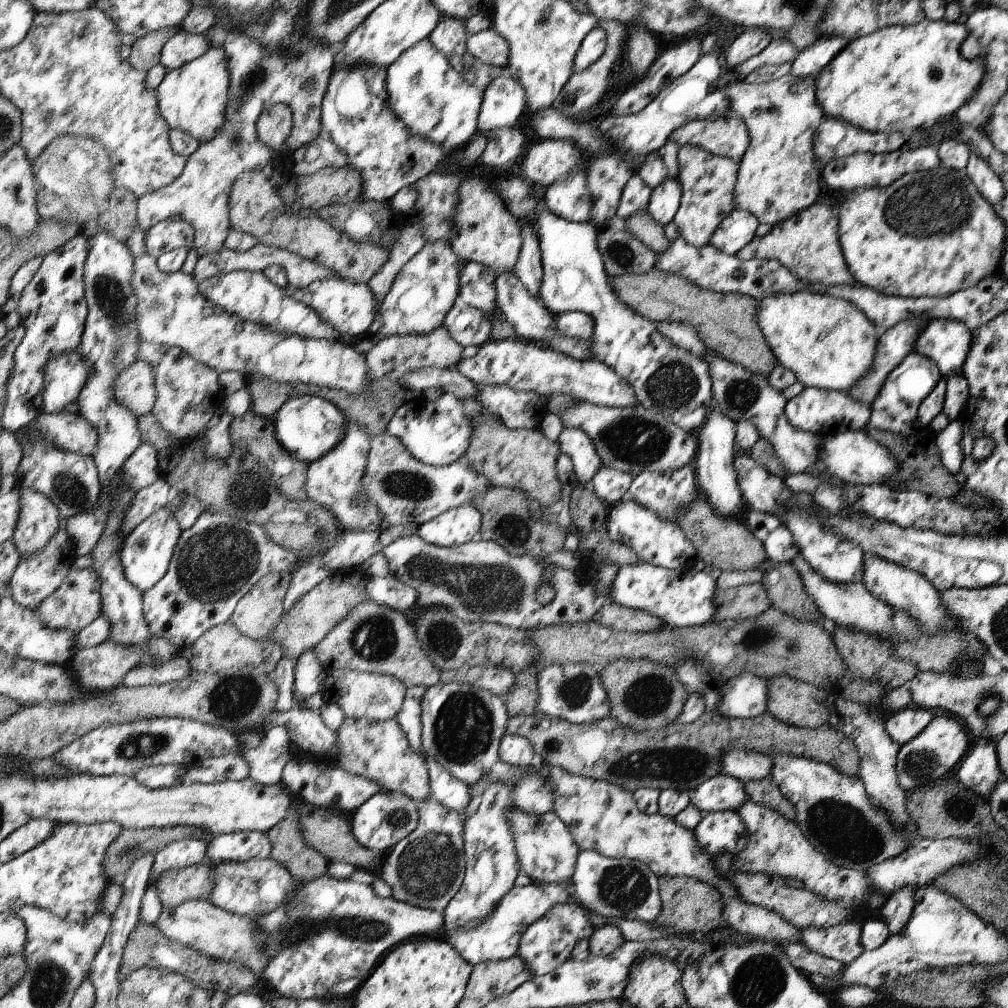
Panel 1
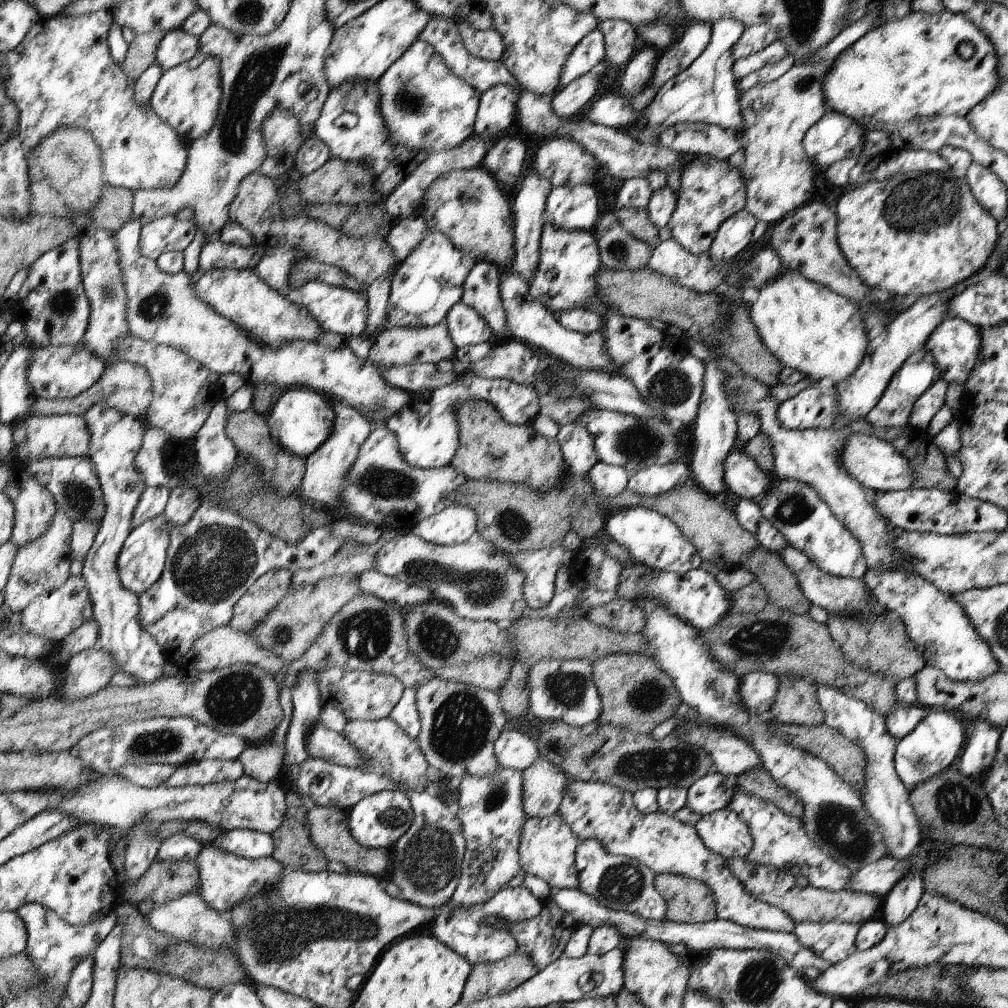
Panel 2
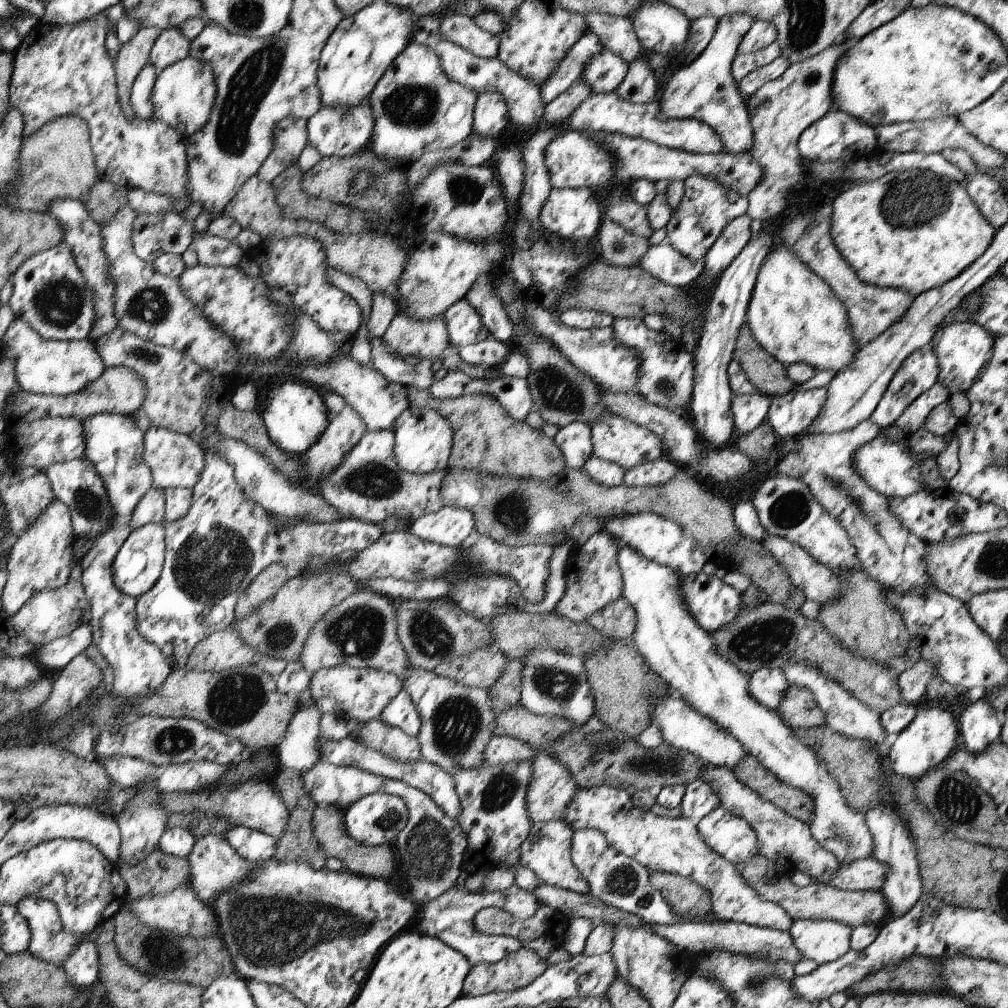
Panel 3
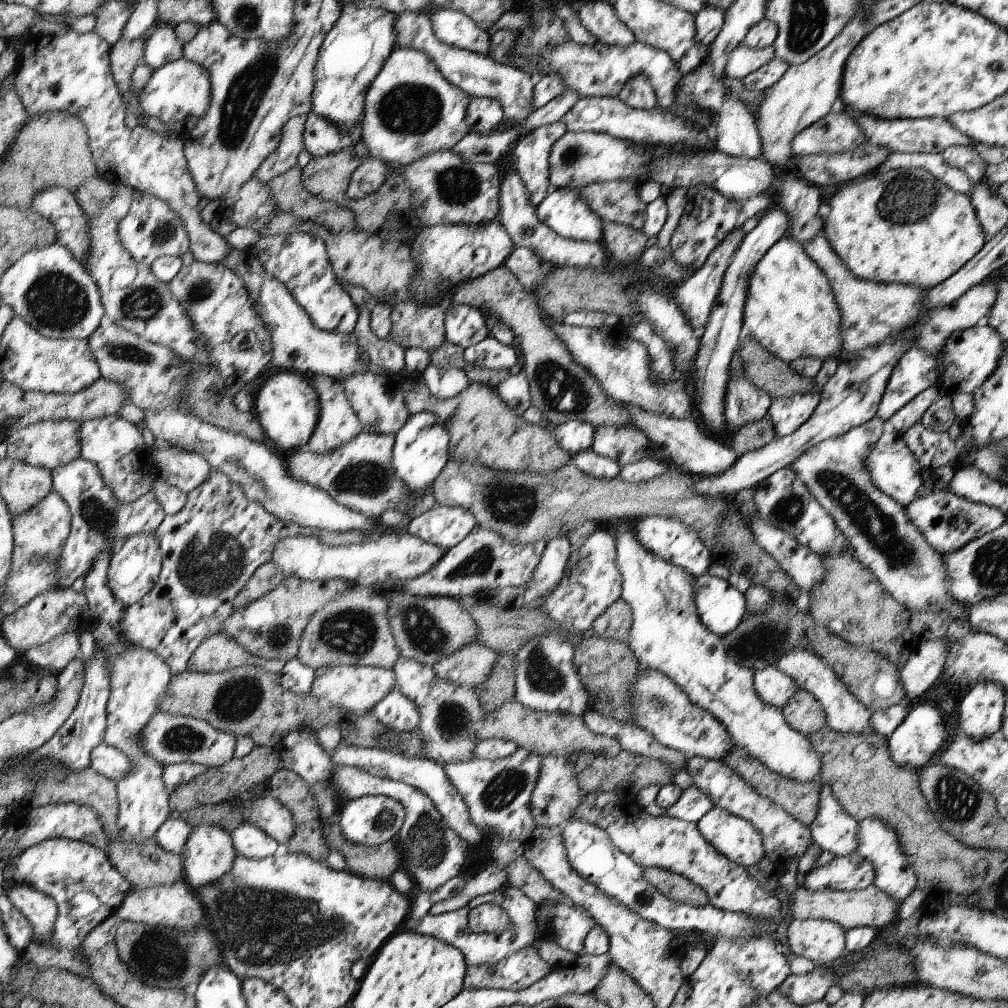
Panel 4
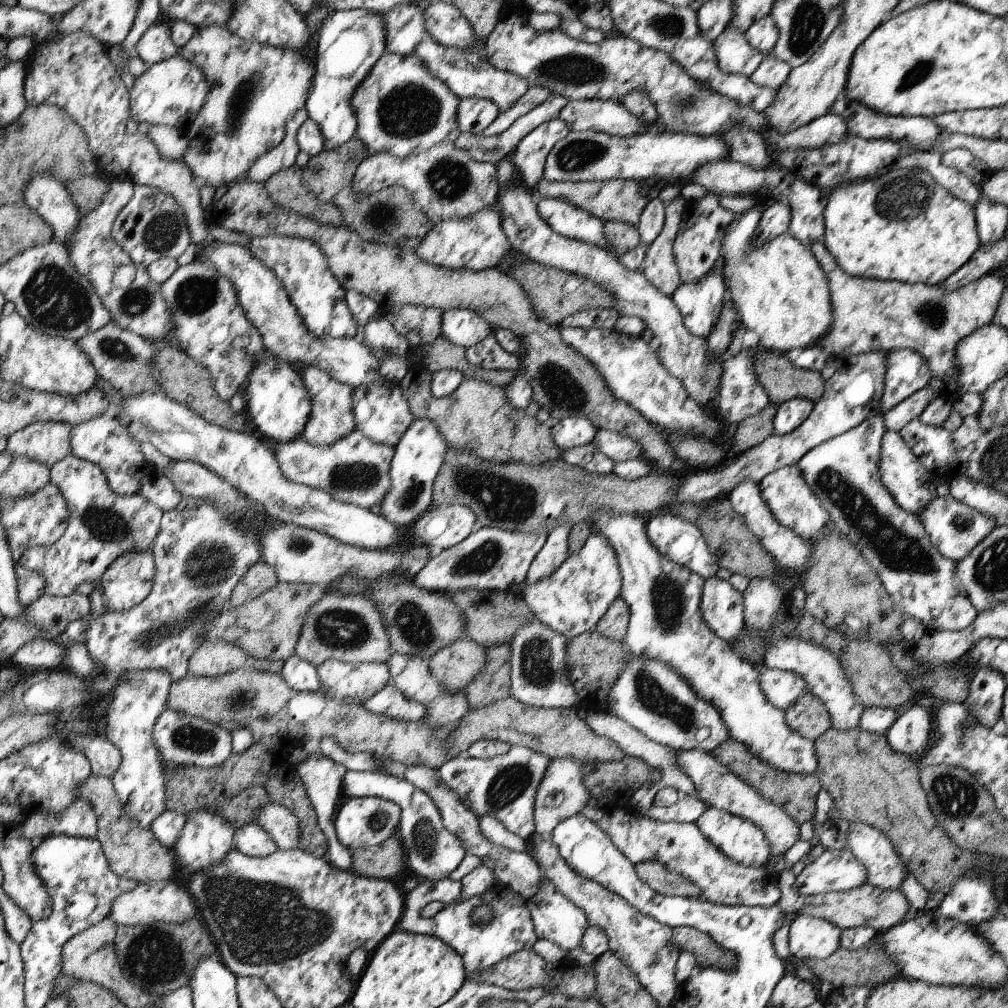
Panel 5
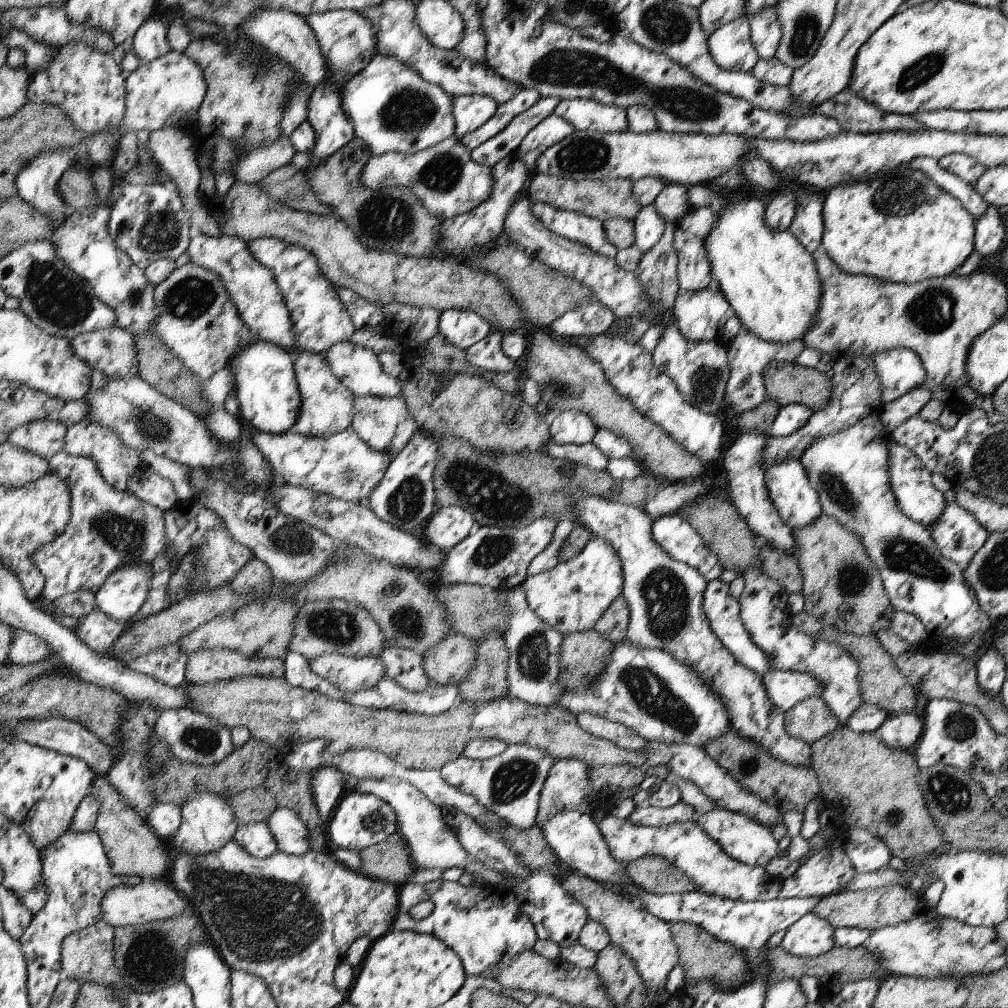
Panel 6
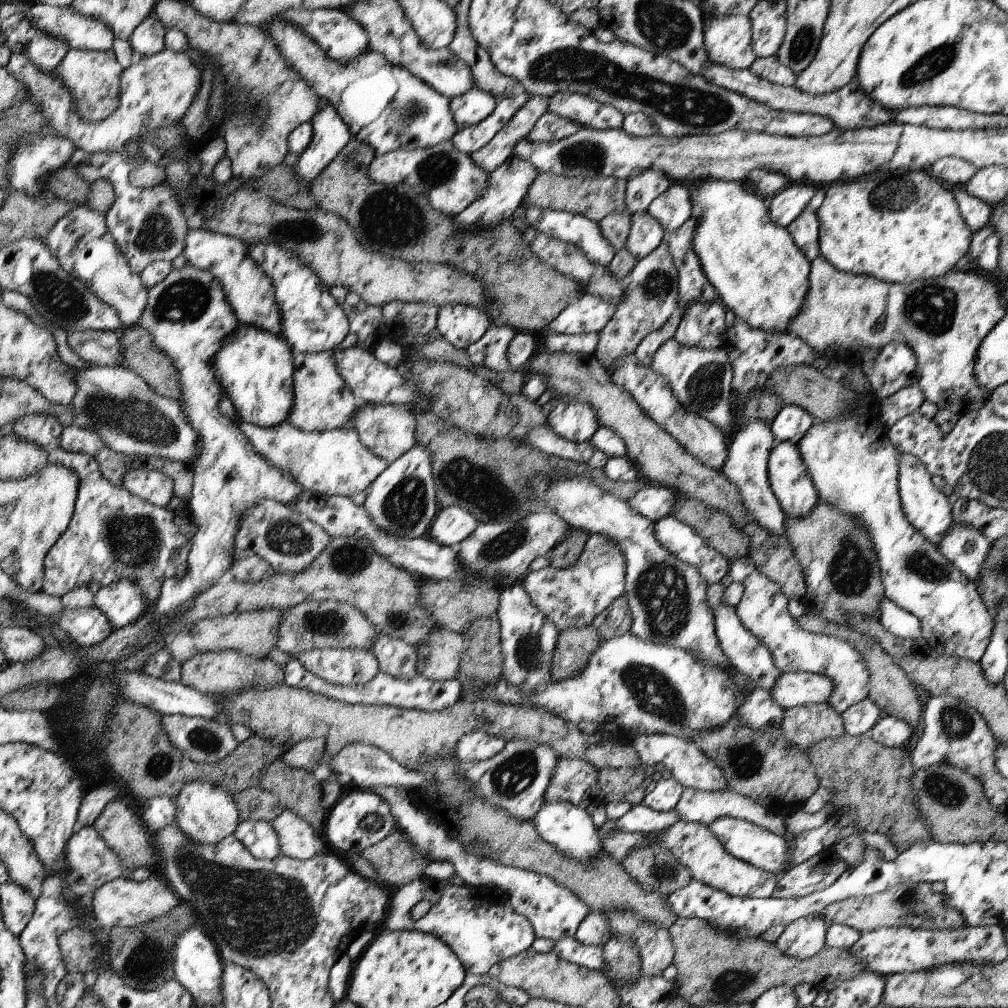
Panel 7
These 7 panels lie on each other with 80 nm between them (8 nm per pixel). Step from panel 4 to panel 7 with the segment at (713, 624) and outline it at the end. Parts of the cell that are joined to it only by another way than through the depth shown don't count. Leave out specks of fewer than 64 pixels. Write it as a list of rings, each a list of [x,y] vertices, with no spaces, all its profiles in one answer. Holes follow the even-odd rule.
[[[721,582],[707,585],[708,609],[712,609],[715,620],[715,633],[724,654],[729,658],[734,670],[749,676],[754,682],[768,692],[774,686],[776,679],[779,679],[779,668],[774,664],[771,652],[741,623],[737,610],[730,605],[722,605],[725,586]]]

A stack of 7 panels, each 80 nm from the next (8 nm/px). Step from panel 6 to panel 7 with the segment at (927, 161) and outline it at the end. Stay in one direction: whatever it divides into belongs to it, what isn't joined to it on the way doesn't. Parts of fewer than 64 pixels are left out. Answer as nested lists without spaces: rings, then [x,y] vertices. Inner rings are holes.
[[[941,182],[944,188],[948,188],[953,191],[953,195],[956,197],[961,217],[964,218],[965,223],[971,228],[971,234],[977,233],[979,228],[985,227],[992,215],[993,208],[983,200],[980,200],[977,196],[970,194],[964,186],[954,184],[944,184]]]

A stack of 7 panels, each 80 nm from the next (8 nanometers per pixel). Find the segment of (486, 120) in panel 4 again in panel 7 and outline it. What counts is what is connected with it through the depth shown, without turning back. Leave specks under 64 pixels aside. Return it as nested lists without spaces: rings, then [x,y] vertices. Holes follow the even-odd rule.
[[[478,88],[451,99],[451,111],[459,130],[474,126],[491,116],[499,103],[492,93]]]

